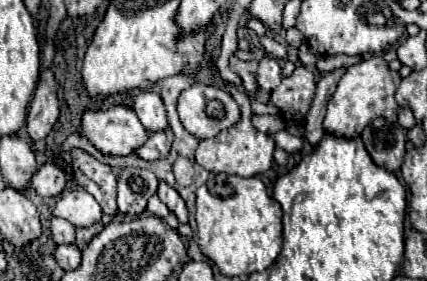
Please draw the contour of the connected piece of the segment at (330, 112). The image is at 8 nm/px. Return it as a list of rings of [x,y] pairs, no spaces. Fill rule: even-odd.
[[[377,55],[351,65],[341,77],[341,81],[337,83],[337,91],[331,95],[327,103],[327,115],[323,119],[323,129],[327,133],[333,133],[335,137],[353,139],[353,137],[359,137],[363,129],[369,125],[369,121],[377,117],[383,117],[389,123],[397,123],[397,103],[403,82],[404,79],[401,81],[399,73],[391,71],[387,67],[387,61]]]

